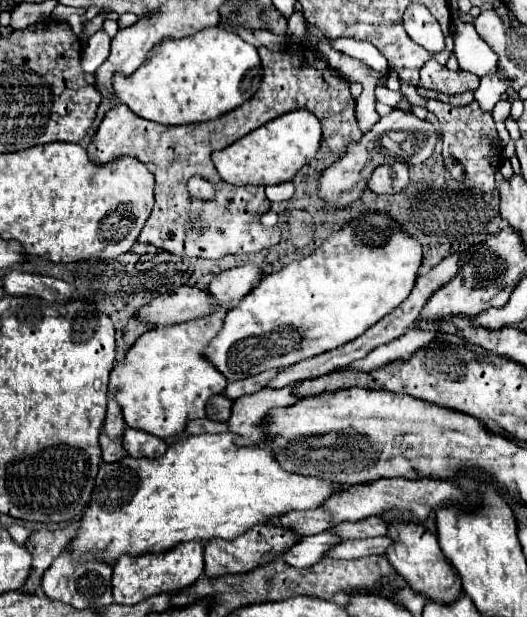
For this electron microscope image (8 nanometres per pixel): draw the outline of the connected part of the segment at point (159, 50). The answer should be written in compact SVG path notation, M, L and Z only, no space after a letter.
M212 26L192 36L184 36L178 40L164 40L152 50L152 56L134 74L130 76L116 74L112 88L116 96L120 98L120 102L126 104L140 118L166 124L166 126L174 126L174 124L214 120L222 116L224 112L234 110L236 106L240 106L242 102L254 96L260 82L262 82L262 66L260 66L256 48L244 42L236 32L222 28L222 26Z

